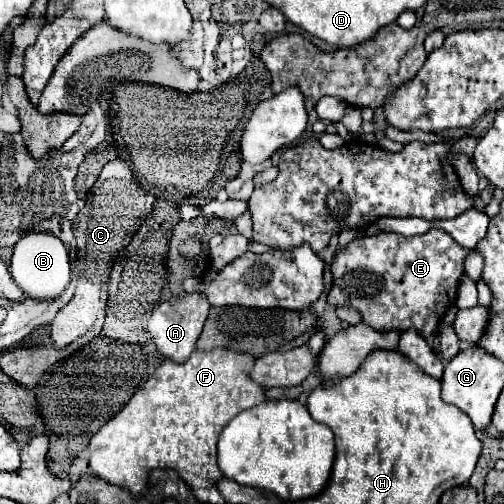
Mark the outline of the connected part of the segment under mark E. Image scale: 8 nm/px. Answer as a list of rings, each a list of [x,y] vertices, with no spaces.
[[[428,230],[418,236],[402,236],[394,232],[380,232],[374,236],[362,236],[338,248],[332,262],[334,284],[328,294],[332,306],[354,306],[362,314],[362,322],[374,330],[394,328],[398,332],[414,326],[424,338],[432,338],[440,320],[456,304],[458,280],[464,274],[464,258],[470,254],[468,248],[458,246],[444,230]]]

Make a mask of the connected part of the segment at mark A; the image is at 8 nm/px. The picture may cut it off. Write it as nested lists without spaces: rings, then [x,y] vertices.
[[[180,294],[176,298],[164,300],[150,316],[150,320],[156,322],[148,322],[148,332],[158,352],[164,354],[166,358],[172,358],[174,362],[184,362],[196,348],[196,340],[204,328],[208,312],[210,312],[210,302],[206,300],[204,294]]]

